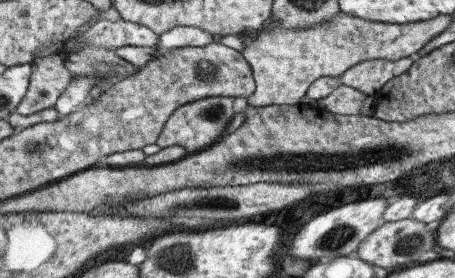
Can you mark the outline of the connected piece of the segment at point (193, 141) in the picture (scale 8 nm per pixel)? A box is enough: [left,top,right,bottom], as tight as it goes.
[155,96,234,155]

